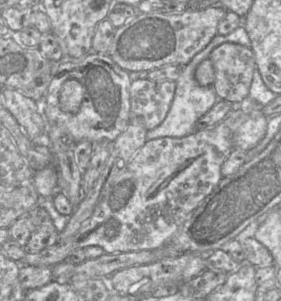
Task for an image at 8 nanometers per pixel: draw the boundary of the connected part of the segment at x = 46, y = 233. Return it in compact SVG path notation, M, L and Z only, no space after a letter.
M35 205L28 212L28 217L31 221L31 234L25 246L26 252L40 252L58 242L59 232L44 208Z

